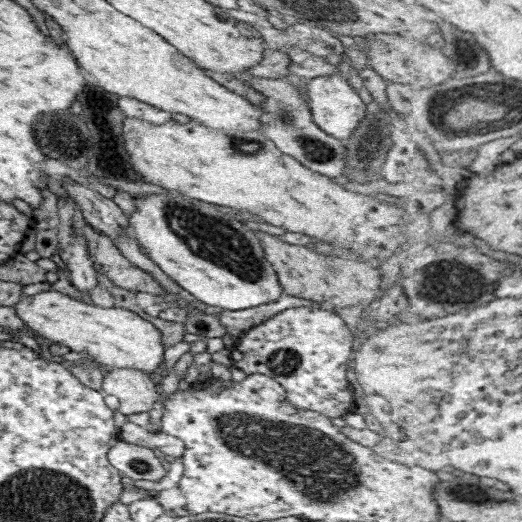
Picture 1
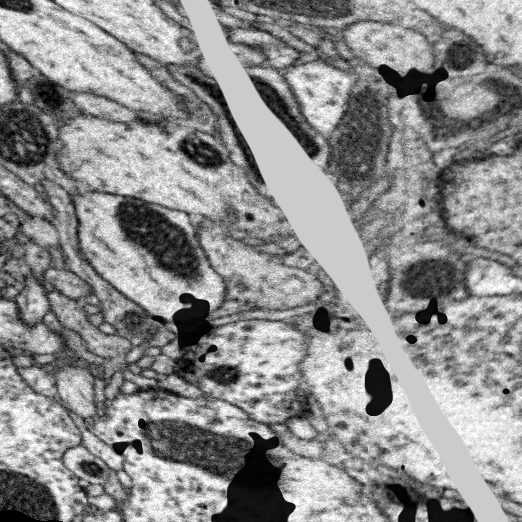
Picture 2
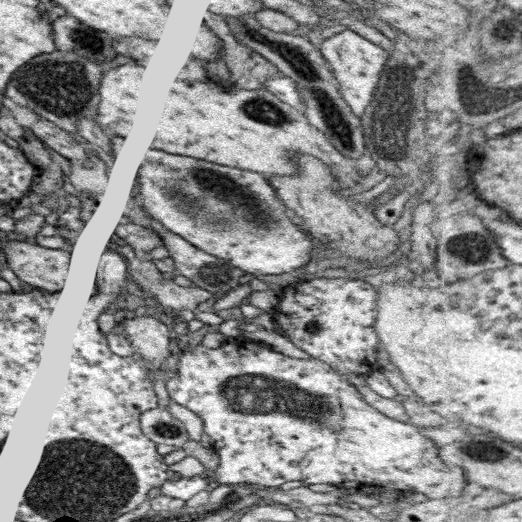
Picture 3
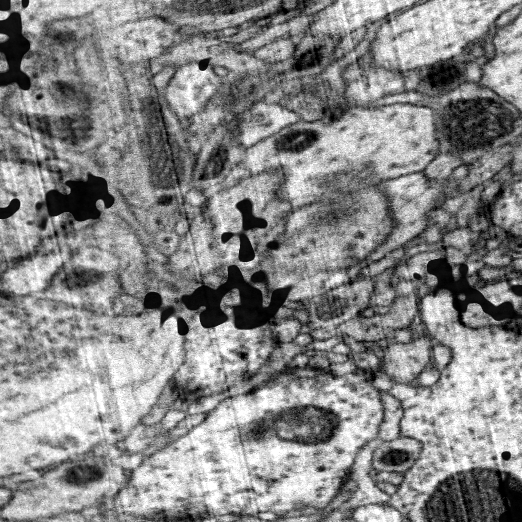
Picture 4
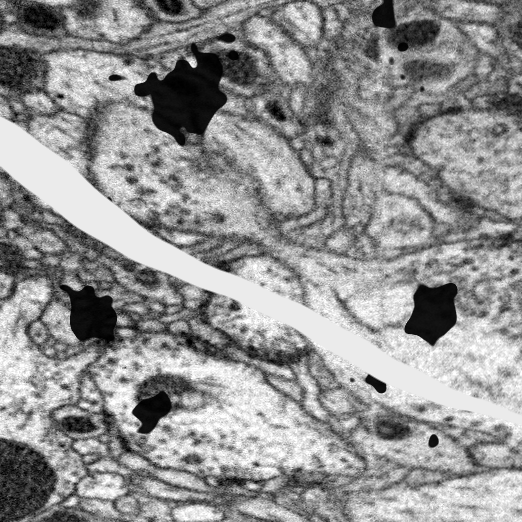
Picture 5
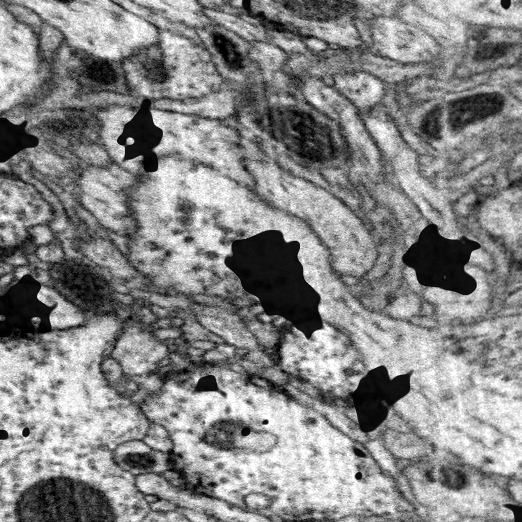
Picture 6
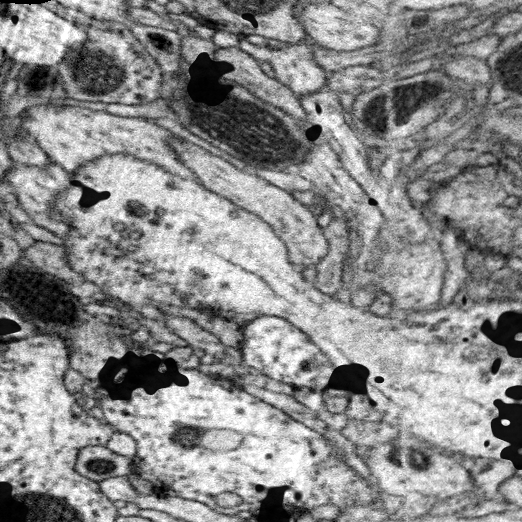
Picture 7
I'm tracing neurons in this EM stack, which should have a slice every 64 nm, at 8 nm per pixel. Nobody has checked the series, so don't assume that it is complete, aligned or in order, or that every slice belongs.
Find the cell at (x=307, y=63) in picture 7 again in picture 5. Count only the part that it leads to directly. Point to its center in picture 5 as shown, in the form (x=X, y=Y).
(x=302, y=20)

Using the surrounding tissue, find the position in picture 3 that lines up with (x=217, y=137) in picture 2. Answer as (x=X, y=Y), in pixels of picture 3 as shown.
(x=287, y=96)

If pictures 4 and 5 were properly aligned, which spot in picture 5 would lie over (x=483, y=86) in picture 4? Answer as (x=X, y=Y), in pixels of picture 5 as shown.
(x=4, y=34)

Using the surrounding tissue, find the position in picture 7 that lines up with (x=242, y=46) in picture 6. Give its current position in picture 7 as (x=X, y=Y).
(x=183, y=47)

